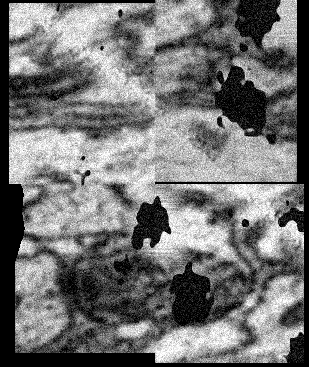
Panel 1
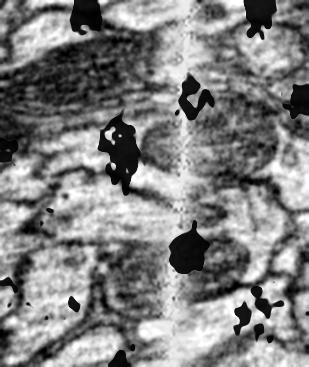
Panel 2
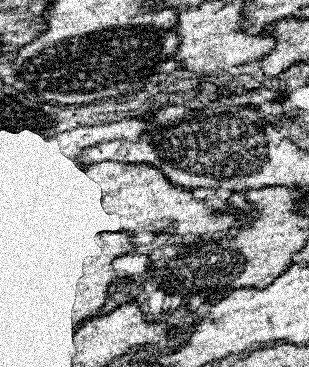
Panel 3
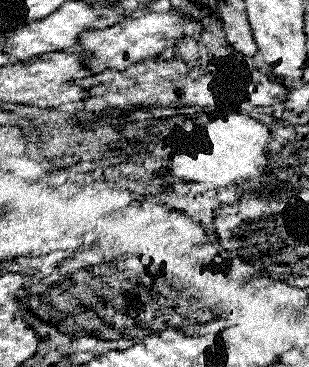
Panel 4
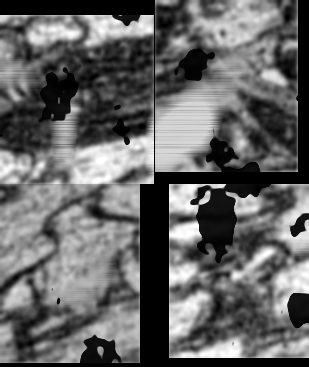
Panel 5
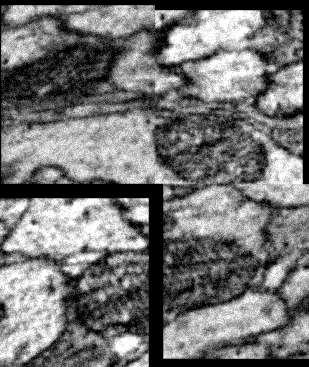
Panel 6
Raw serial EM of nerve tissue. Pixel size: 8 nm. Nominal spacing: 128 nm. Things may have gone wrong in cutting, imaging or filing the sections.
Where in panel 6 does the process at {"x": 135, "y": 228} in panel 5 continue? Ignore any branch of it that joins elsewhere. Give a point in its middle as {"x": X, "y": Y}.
{"x": 31, "y": 294}

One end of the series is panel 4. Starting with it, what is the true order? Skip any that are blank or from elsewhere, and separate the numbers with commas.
4, 1, 6, 2, 3, 5

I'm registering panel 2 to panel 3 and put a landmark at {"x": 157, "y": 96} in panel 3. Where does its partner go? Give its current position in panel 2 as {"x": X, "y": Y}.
{"x": 160, "y": 105}

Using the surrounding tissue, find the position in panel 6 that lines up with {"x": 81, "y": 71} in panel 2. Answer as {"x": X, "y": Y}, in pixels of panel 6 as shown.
{"x": 82, "y": 67}

